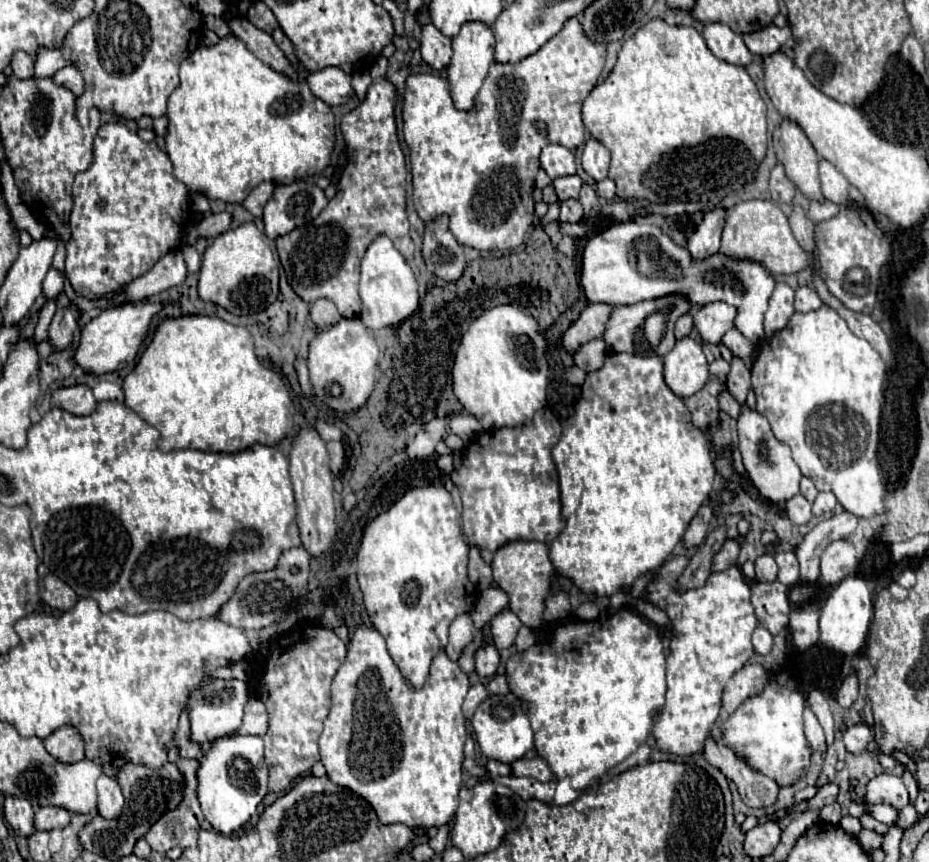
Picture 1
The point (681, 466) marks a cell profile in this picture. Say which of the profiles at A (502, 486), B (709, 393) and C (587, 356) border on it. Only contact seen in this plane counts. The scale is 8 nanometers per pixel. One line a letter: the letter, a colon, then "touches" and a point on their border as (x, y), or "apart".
A: touches (559, 486)
B: touches (691, 417)
C: touches (601, 367)

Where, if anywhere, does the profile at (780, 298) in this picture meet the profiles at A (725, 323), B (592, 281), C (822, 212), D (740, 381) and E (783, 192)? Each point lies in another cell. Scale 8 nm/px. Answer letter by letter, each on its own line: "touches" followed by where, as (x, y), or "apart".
A: apart
B: touches (768, 307)
C: apart
D: apart
E: apart

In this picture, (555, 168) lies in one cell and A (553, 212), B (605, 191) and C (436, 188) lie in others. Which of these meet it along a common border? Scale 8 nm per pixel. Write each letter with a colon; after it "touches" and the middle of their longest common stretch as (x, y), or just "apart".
A: apart
B: apart
C: touches (553, 143)

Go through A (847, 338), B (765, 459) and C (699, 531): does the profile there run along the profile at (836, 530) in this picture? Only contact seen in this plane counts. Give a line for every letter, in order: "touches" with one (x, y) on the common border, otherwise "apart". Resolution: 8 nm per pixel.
A: touches (850, 512)
B: apart
C: apart

